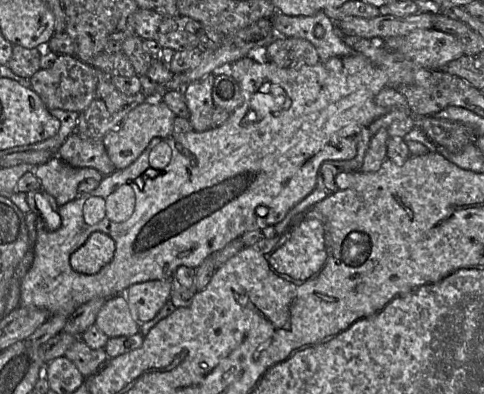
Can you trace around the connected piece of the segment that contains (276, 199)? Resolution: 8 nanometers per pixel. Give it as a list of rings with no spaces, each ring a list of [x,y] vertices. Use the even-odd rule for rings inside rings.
[[[436,28],[416,30],[406,36],[390,37],[381,42],[381,57],[378,57],[378,61],[371,61],[364,55],[358,53],[351,56],[332,57],[324,62],[319,61],[314,66],[302,65],[292,68],[280,68],[275,63],[264,59],[260,55],[255,55],[253,58],[244,57],[231,63],[224,70],[227,70],[238,82],[243,103],[230,114],[230,117],[224,124],[202,132],[193,130],[183,135],[172,134],[172,136],[166,139],[153,138],[147,148],[131,165],[124,169],[114,170],[113,173],[102,178],[96,189],[87,194],[80,194],[72,201],[60,206],[58,213],[61,217],[61,226],[57,230],[50,231],[46,229],[41,216],[37,216],[36,240],[33,247],[34,258],[32,265],[21,280],[20,306],[44,308],[51,315],[72,315],[77,308],[93,298],[111,298],[124,294],[128,287],[136,283],[154,279],[169,279],[171,283],[171,275],[177,267],[188,266],[197,269],[205,259],[225,247],[231,240],[241,238],[248,231],[264,229],[267,226],[275,226],[281,222],[290,209],[315,189],[322,164],[326,161],[342,161],[354,158],[357,154],[357,144],[361,130],[364,127],[369,127],[374,120],[388,114],[392,110],[392,108],[379,106],[375,103],[376,95],[384,87],[396,89],[401,85],[413,84],[413,78],[418,69],[443,70],[449,62],[464,56],[462,43],[455,36],[439,31]],[[124,184],[129,184],[133,188],[136,197],[135,208],[130,218],[122,222],[114,222],[104,217],[97,224],[88,225],[83,218],[83,207],[86,200],[90,197],[101,197],[106,200],[114,190]],[[98,230],[109,235],[115,241],[114,257],[96,274],[83,274],[73,270],[70,265],[70,256],[85,243],[84,239],[91,231]]]

